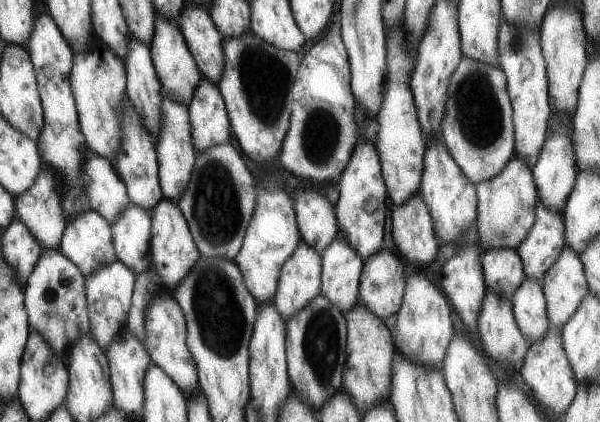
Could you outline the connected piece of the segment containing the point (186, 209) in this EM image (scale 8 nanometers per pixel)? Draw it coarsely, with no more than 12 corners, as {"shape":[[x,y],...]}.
{"shape":[[230,142],[176,204],[200,255],[234,260],[255,182]]}

